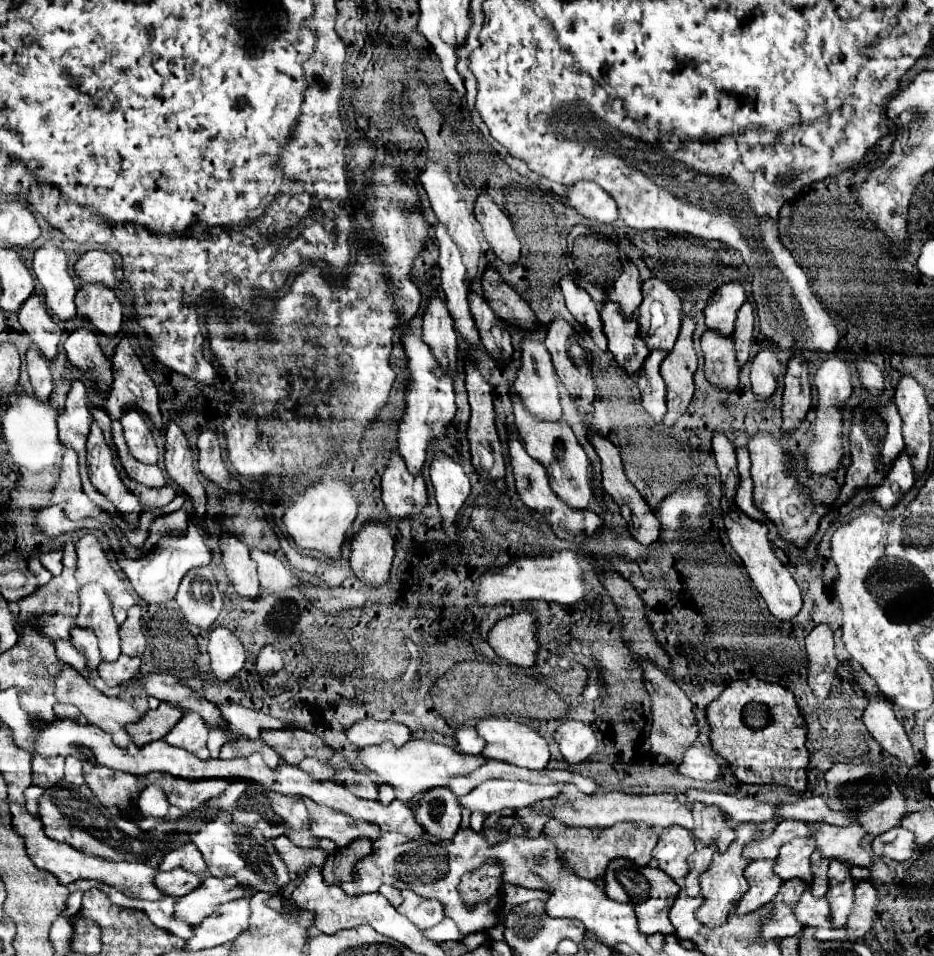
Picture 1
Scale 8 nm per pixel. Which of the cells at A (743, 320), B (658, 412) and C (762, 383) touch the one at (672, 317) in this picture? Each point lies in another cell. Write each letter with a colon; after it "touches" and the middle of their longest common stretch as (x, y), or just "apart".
A: apart
B: touches (659, 349)
C: apart

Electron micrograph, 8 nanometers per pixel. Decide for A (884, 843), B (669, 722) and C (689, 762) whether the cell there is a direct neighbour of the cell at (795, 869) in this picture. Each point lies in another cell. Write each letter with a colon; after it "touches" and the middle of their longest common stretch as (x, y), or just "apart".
A: apart
B: apart
C: apart

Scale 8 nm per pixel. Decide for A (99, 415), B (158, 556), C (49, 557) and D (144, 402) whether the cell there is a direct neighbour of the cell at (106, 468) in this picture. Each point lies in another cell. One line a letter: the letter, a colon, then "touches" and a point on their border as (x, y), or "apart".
A: touches (103, 436)
B: apart
C: apart
D: apart

